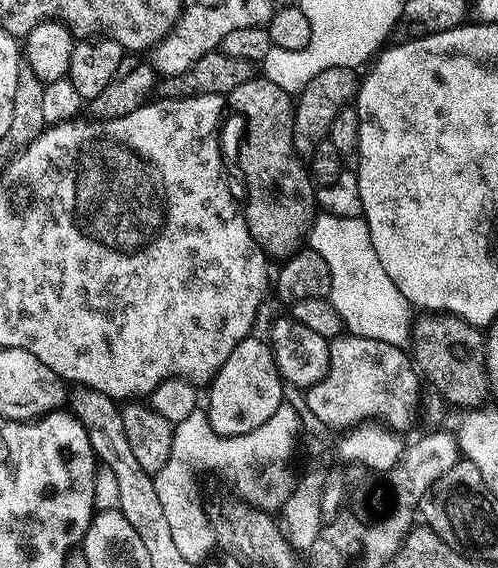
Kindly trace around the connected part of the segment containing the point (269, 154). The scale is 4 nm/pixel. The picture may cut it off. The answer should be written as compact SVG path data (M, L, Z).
M254 77L243 81L227 96L227 103L245 118L245 136L241 139L241 148L237 151L237 163L241 166L241 175L249 186L249 204L244 204L245 220L251 237L266 256L278 255L284 261L296 251L302 250L315 216L315 183L306 164L293 149L293 109L294 96L289 95L275 81L264 77Z

